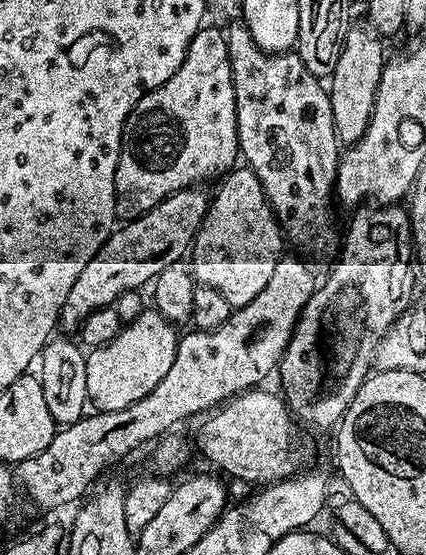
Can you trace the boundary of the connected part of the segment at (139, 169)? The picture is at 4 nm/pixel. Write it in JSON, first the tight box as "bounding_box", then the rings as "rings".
{"bounding_box":[114,26,239,222],"rings":[[[203,26],[192,38],[180,70],[176,70],[168,82],[140,98],[138,105],[130,111],[122,131],[122,149],[116,166],[114,215],[122,222],[134,220],[172,193],[201,185],[201,180],[221,177],[231,171],[239,156],[234,72],[230,69],[226,37],[223,29]]]}

